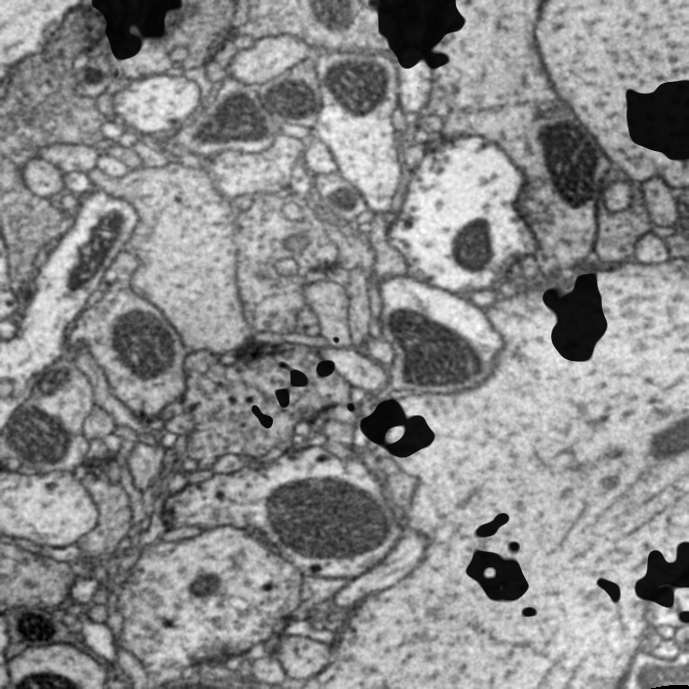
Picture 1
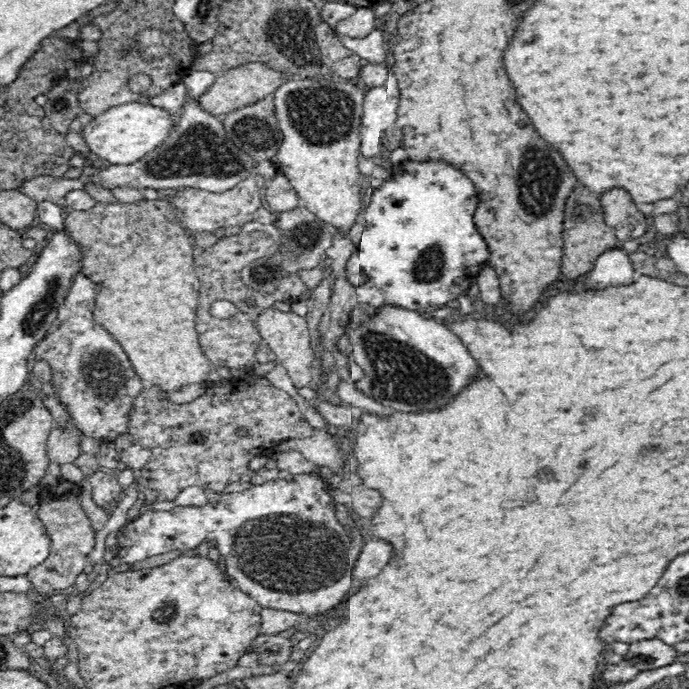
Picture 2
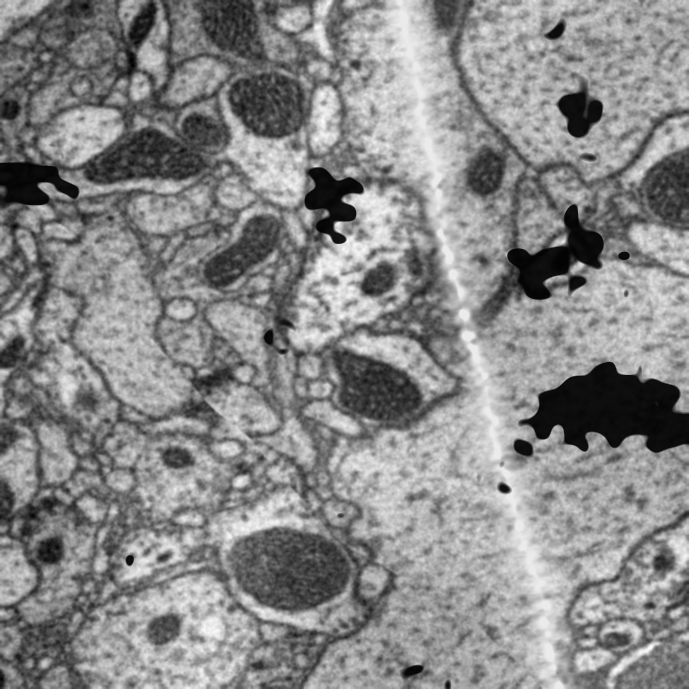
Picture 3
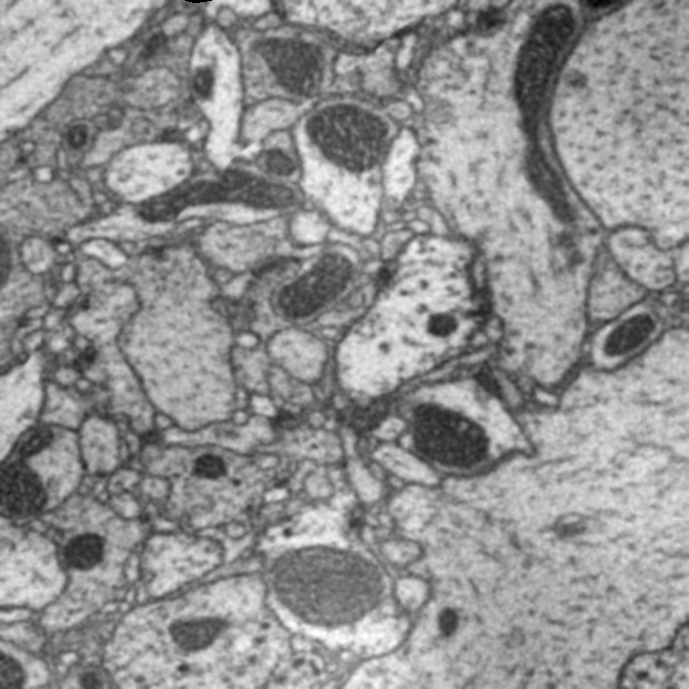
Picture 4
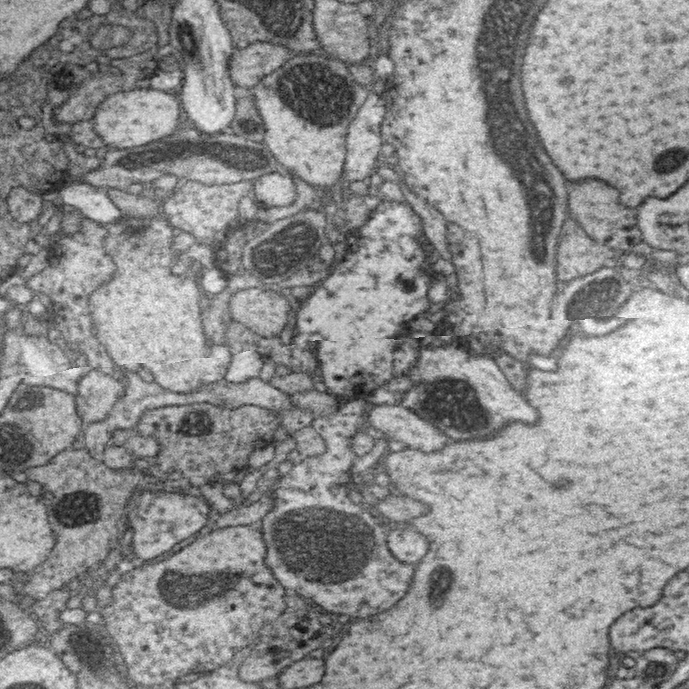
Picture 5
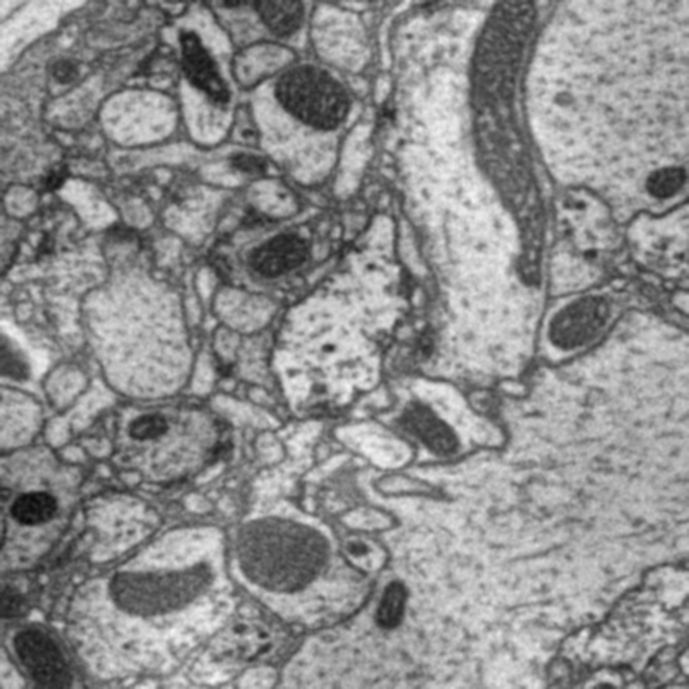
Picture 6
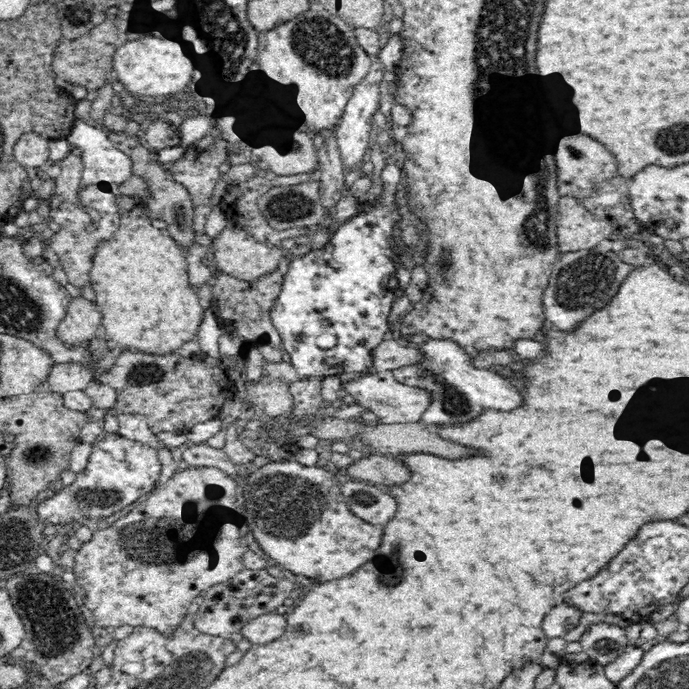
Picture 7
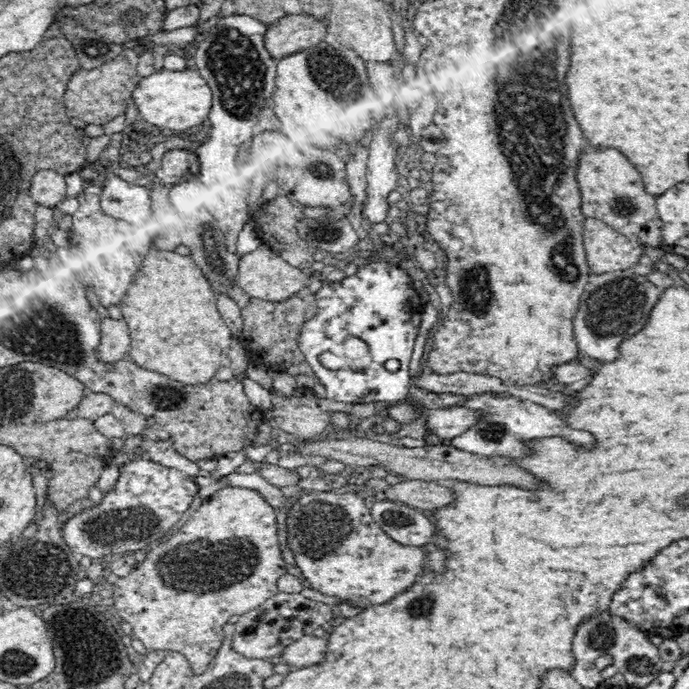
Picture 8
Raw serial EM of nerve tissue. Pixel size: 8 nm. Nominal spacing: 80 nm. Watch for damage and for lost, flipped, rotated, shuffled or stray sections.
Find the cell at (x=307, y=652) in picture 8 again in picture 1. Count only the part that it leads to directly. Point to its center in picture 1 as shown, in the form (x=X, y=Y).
(x=304, y=658)

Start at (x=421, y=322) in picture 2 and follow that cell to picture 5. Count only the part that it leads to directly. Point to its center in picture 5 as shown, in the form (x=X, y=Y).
(x=467, y=397)

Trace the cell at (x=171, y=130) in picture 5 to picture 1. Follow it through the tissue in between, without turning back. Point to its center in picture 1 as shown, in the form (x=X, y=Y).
(x=160, y=103)

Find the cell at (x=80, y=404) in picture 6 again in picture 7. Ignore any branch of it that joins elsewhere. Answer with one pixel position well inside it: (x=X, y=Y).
(x=64, y=378)

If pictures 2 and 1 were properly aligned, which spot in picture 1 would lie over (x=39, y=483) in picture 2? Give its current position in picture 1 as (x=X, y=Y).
(x=82, y=453)

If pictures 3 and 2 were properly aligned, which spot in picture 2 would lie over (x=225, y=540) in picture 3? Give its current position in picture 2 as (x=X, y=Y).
(x=235, y=523)

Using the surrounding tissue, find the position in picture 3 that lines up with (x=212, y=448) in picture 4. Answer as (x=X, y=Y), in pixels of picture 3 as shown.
(x=173, y=439)

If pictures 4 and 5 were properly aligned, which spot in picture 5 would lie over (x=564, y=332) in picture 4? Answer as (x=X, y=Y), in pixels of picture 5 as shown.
(x=530, y=293)

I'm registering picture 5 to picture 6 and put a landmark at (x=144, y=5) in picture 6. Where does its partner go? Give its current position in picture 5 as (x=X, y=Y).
(x=145, y=6)

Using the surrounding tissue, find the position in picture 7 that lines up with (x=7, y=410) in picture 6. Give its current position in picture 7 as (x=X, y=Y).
(x=11, y=357)

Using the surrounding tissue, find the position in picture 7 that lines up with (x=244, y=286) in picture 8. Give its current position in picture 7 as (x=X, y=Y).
(x=216, y=261)

